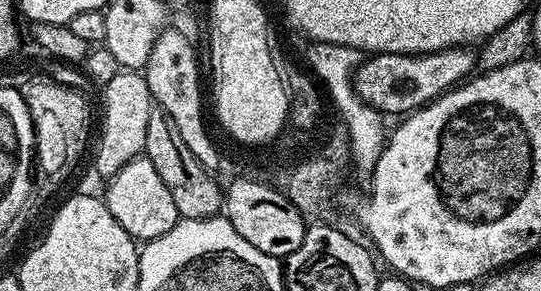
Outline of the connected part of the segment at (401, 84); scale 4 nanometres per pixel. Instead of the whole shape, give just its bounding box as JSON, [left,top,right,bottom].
[354,46,476,118]

